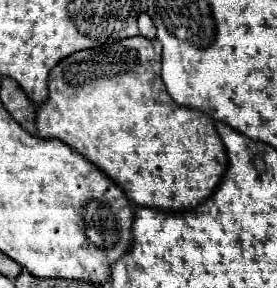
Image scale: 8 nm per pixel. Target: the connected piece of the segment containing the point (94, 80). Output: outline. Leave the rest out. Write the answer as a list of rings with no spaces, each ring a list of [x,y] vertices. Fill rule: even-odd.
[[[142,35],[68,55],[48,73],[48,99],[36,111],[36,127],[42,139],[60,139],[94,163],[124,191],[130,203],[178,211],[196,207],[210,197],[228,161],[214,121],[198,109],[174,103],[166,93],[160,79],[160,57],[162,45]]]

